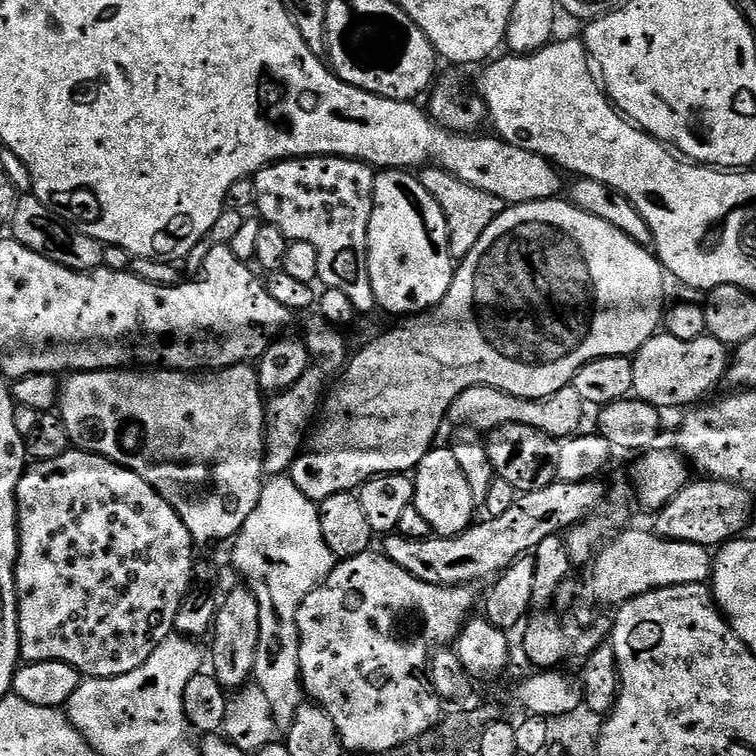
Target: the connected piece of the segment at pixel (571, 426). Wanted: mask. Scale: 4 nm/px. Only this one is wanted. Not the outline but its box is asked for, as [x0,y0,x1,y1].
[447,386,586,438]

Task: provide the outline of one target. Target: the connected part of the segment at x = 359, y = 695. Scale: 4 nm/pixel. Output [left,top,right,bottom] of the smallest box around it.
[298,550,478,754]

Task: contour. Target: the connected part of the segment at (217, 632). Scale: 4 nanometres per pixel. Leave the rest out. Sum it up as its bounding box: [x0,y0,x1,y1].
[211,586,260,688]

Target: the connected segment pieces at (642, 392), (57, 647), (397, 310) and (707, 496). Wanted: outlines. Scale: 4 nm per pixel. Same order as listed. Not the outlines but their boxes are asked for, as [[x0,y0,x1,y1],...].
[[631,334,729,410],[16,450,194,680],[368,170,454,318],[654,478,753,546]]

